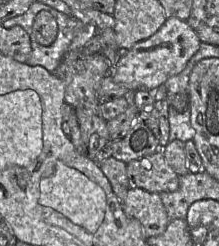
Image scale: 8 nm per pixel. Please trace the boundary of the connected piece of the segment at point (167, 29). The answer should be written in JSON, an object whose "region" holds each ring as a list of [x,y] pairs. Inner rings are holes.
{"region":[[[167,18],[161,28],[149,38],[139,41],[132,48],[123,50],[109,74],[114,81],[131,92],[139,89],[155,91],[170,77],[179,74],[201,44],[195,30],[186,20]]]}

